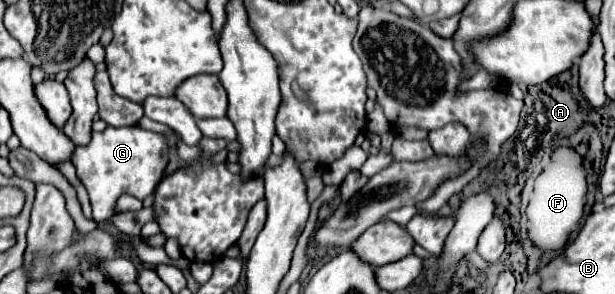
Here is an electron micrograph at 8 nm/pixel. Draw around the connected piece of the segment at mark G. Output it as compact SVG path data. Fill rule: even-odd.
M107 127L103 133L93 133L89 145L77 147L71 161L77 169L79 181L89 193L93 219L99 223L115 215L115 201L123 193L133 195L139 201L153 193L169 163L169 143L167 137L163 137L161 133L145 131L141 127Z

